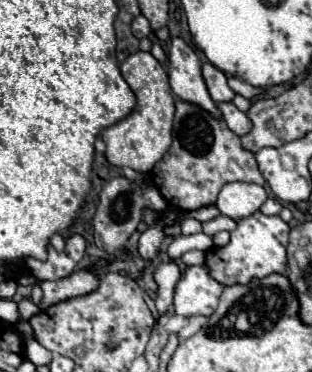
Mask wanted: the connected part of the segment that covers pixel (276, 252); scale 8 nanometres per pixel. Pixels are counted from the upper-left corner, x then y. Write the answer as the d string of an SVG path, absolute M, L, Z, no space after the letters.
M261 211L239 219L237 229L231 231L231 241L225 247L215 247L207 253L209 273L219 283L249 283L253 277L267 277L271 273L287 273L287 243L289 225L279 217L267 217Z

